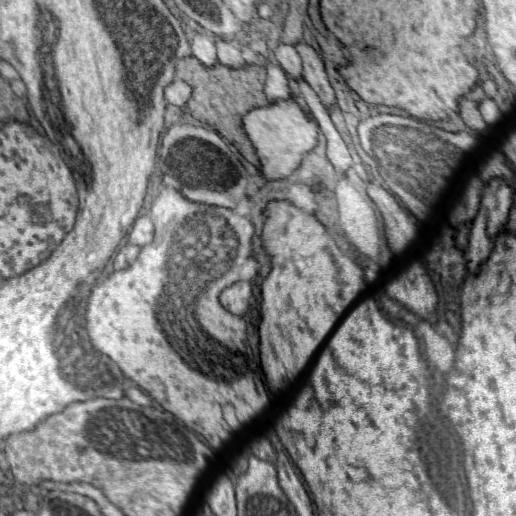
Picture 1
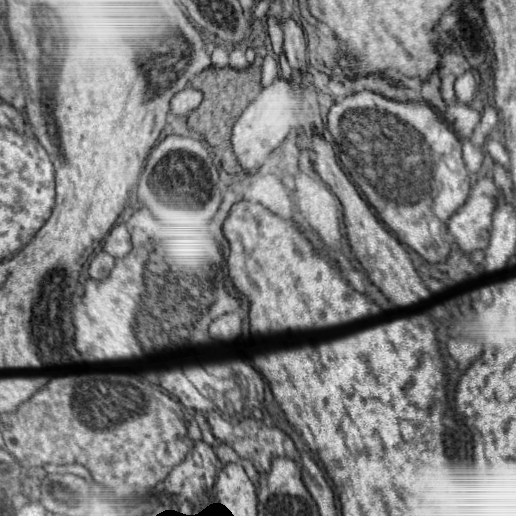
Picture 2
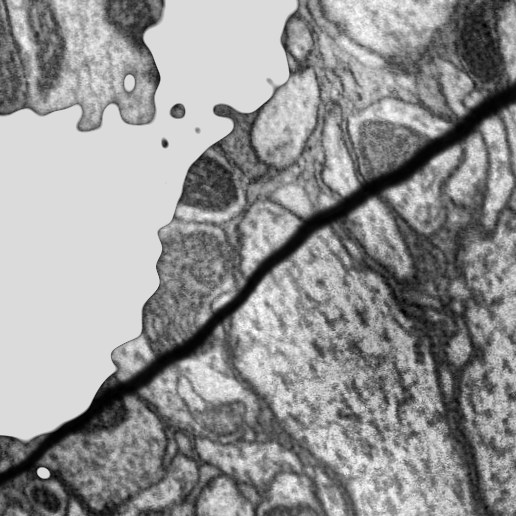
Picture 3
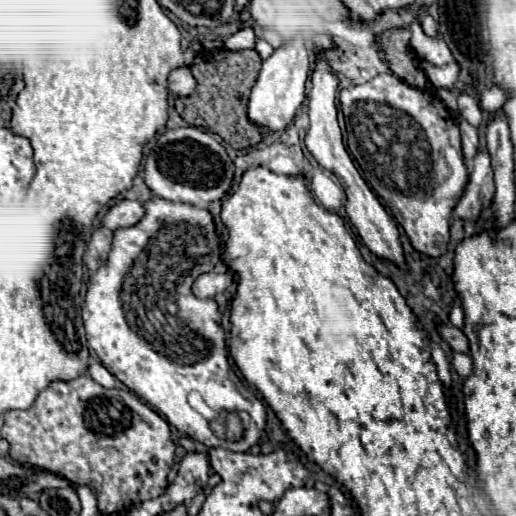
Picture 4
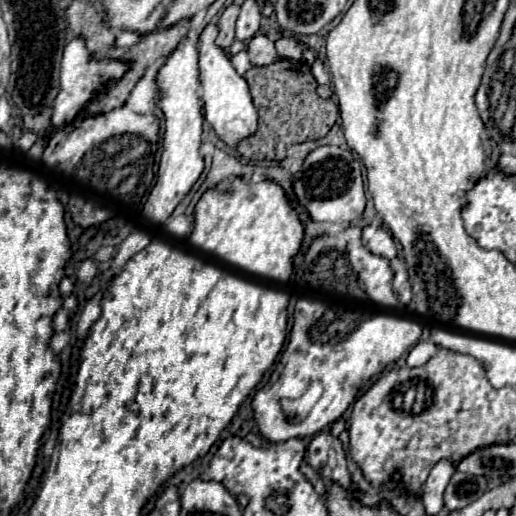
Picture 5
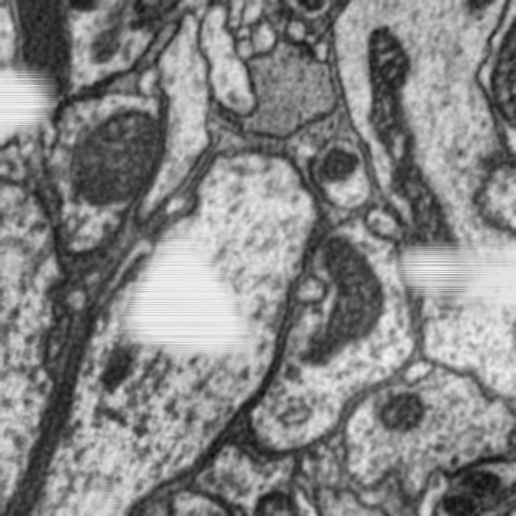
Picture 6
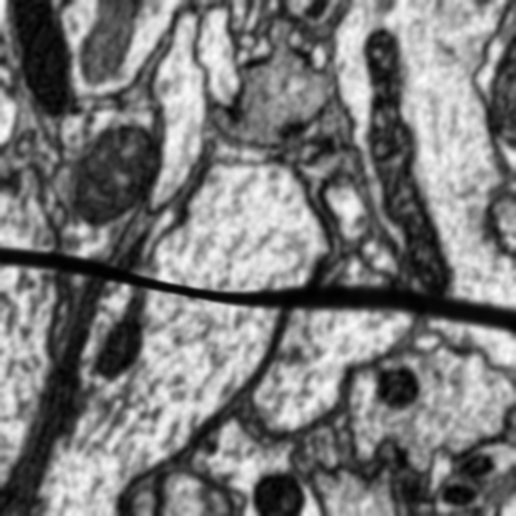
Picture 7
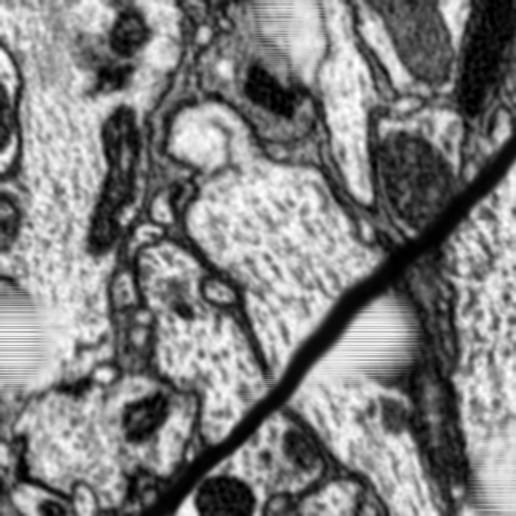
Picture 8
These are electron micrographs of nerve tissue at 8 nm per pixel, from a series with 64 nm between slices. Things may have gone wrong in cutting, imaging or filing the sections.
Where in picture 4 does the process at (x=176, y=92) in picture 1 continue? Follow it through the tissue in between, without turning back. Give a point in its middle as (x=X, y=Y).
(x=181, y=83)

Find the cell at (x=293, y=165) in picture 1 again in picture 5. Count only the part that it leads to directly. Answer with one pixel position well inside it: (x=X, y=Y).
(x=226, y=101)

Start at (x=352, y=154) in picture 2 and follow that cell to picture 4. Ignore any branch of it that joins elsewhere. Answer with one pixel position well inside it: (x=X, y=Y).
(x=394, y=135)

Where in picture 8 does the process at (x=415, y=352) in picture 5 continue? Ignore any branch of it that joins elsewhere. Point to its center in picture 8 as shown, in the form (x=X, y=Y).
(x=107, y=375)

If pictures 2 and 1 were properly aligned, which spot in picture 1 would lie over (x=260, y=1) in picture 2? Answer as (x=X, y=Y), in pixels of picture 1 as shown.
(x=259, y=3)

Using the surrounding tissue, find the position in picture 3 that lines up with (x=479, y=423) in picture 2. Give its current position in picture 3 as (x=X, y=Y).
(x=482, y=435)

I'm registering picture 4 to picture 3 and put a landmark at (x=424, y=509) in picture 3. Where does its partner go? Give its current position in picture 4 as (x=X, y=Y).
(x=428, y=515)

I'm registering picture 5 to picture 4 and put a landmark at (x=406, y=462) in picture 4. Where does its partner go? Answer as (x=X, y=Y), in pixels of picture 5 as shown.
(x=111, y=450)

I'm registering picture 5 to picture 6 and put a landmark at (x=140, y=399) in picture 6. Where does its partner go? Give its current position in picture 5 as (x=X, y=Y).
(x=145, y=384)

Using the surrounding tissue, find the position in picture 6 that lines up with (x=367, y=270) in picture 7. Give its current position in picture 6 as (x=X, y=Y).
(x=371, y=238)

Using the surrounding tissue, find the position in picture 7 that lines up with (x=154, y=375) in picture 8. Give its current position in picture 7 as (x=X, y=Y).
(x=386, y=346)

